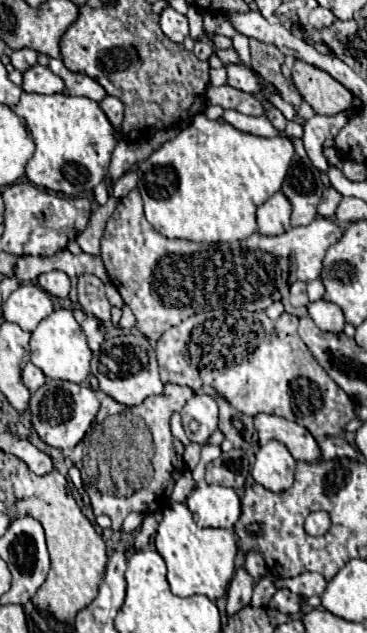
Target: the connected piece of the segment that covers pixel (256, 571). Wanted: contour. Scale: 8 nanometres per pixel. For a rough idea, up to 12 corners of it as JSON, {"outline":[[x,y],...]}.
{"outline":[[257,550],[245,556],[247,572],[255,582],[267,572],[265,560]]}

